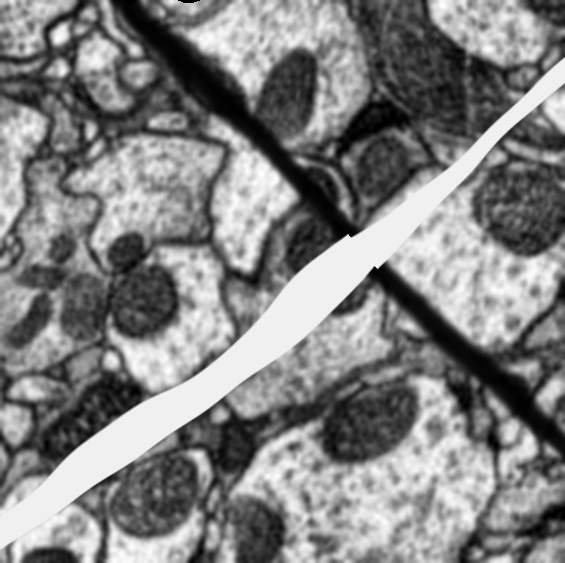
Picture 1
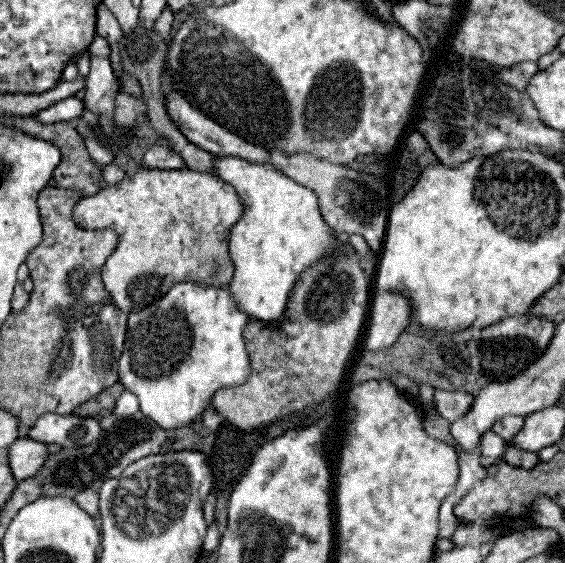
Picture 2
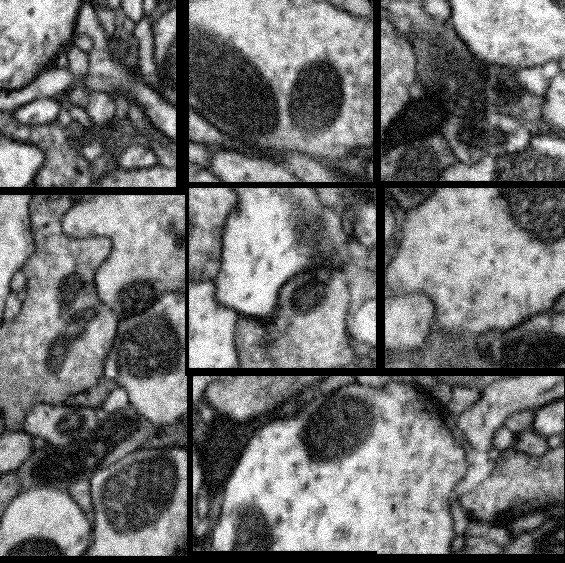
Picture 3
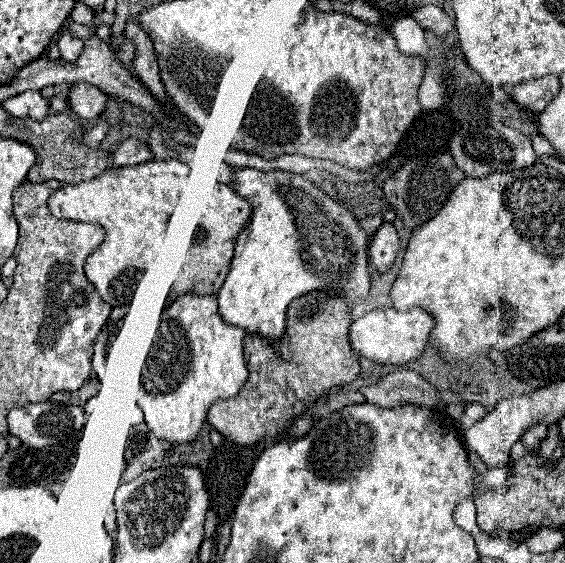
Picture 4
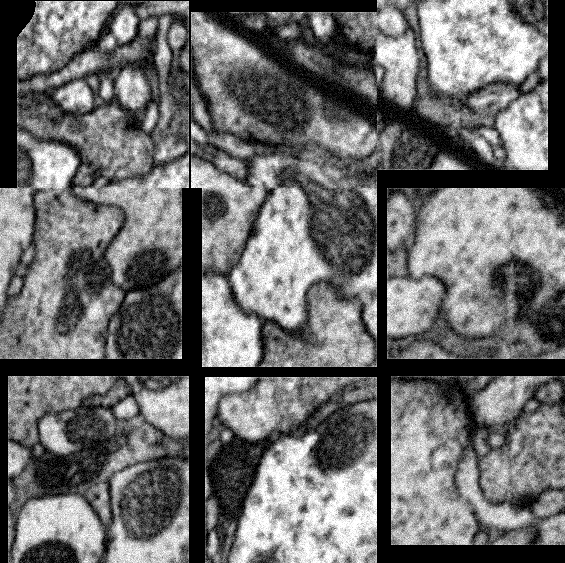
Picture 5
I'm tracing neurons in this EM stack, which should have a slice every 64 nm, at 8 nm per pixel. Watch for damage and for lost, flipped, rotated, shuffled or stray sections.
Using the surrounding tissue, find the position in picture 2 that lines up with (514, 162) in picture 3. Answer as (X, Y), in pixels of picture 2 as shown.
(498, 166)

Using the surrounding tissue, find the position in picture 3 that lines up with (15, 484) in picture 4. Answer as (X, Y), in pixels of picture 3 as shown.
(35, 487)

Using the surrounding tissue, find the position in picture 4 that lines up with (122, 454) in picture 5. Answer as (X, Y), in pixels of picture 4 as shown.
(128, 467)

